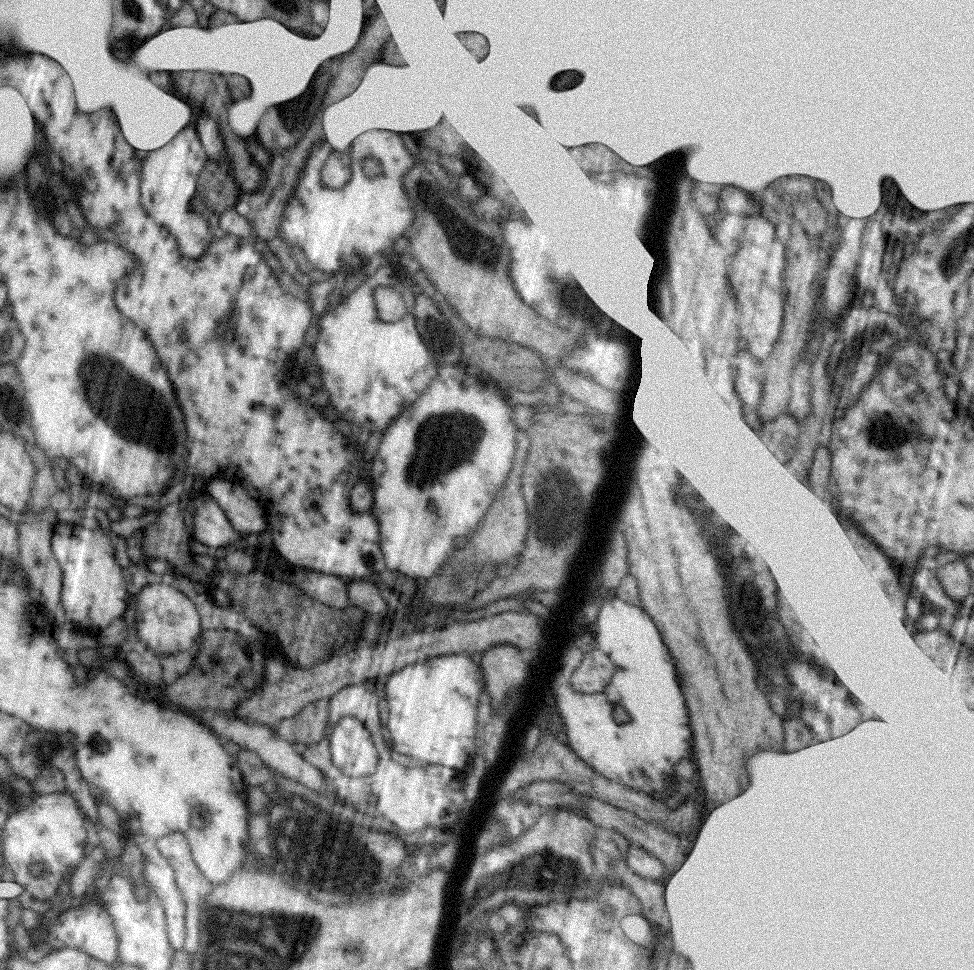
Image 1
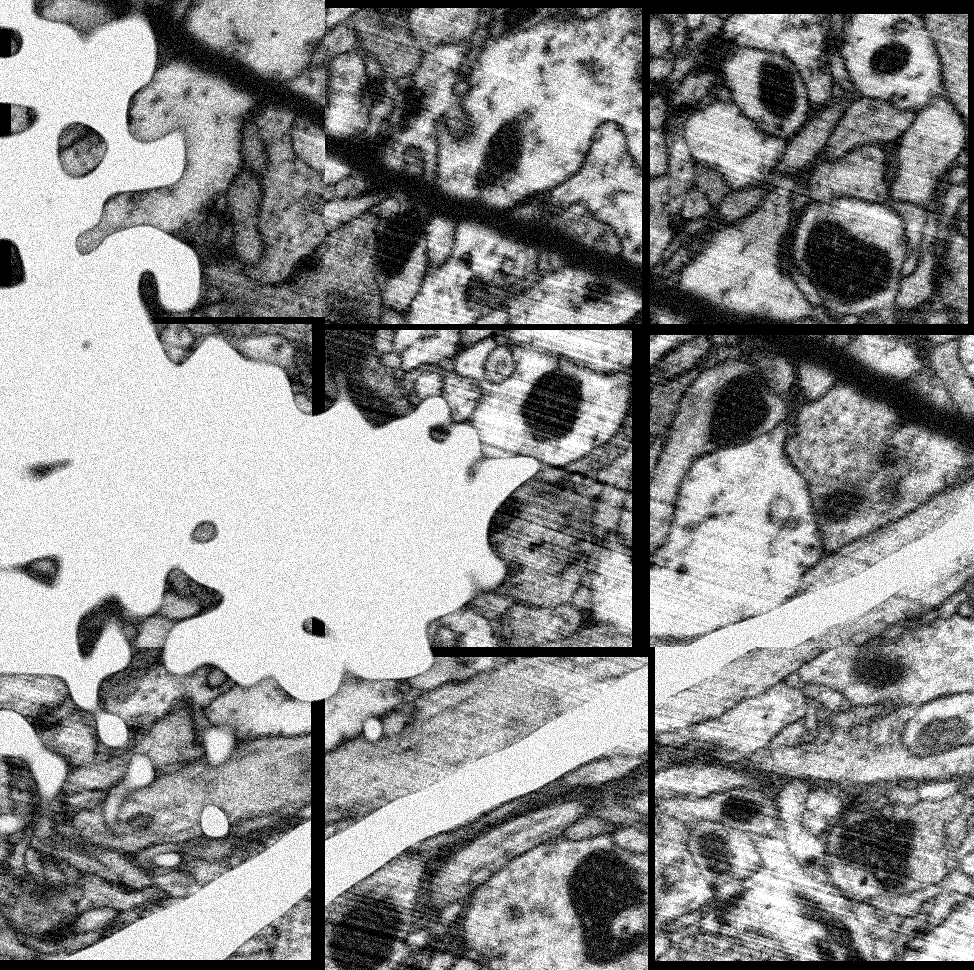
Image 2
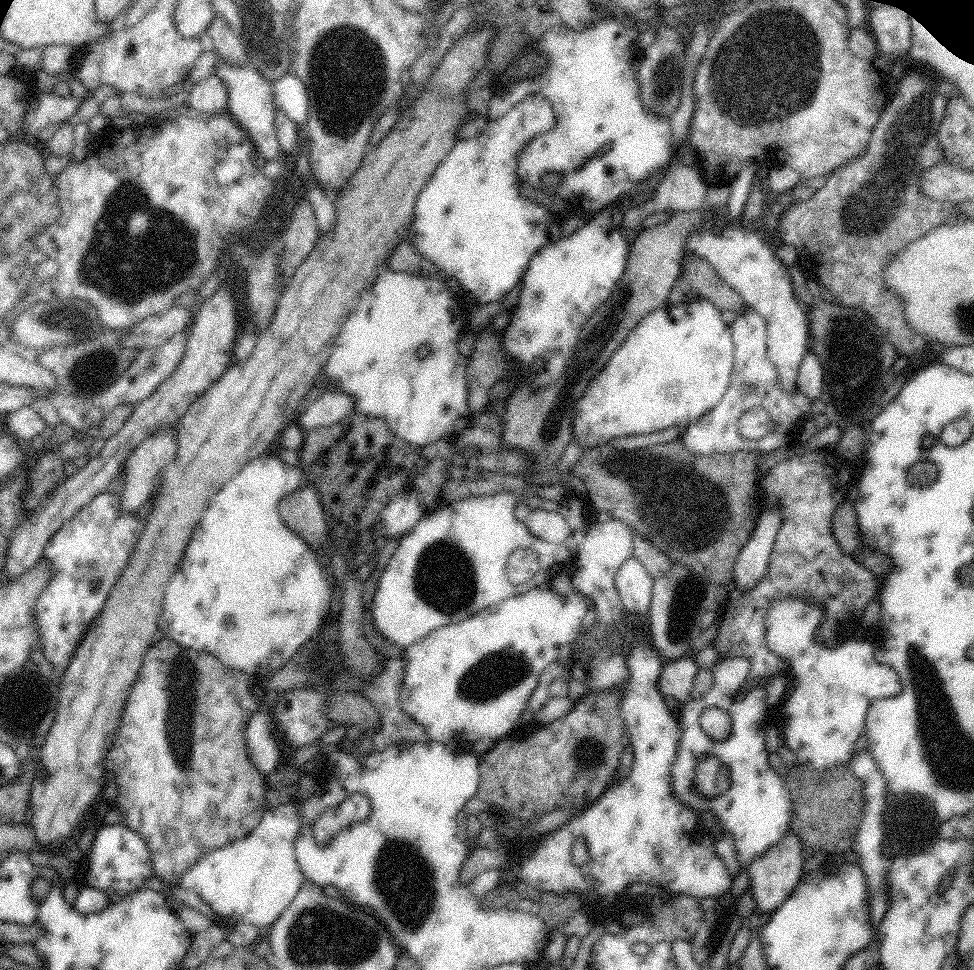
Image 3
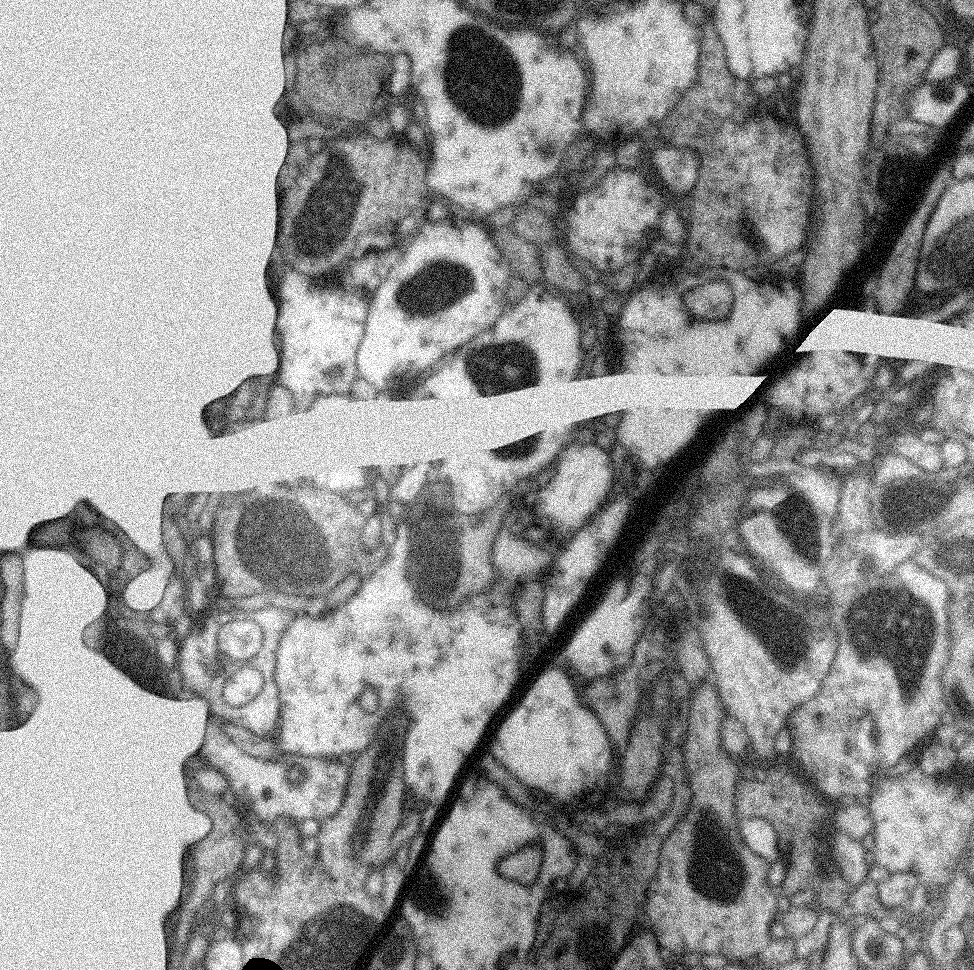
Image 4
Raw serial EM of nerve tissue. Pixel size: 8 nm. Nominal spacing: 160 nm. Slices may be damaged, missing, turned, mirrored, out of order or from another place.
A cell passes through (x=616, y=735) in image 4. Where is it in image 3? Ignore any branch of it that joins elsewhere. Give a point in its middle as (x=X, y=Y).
(x=405, y=258)

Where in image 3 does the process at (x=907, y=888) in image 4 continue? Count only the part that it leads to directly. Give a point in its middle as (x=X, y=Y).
(x=192, y=16)

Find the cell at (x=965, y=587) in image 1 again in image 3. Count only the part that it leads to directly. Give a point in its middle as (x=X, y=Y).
(x=210, y=94)

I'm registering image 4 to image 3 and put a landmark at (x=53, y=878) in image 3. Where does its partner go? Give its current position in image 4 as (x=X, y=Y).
(x=829, y=1)

